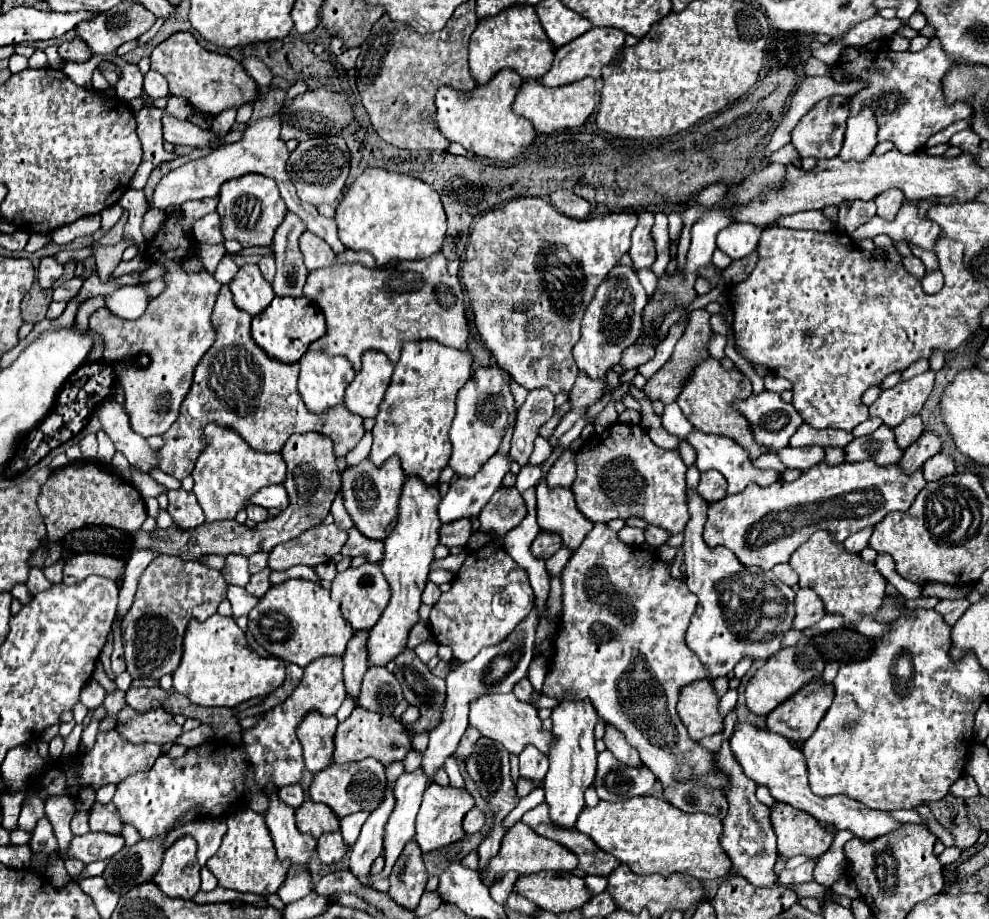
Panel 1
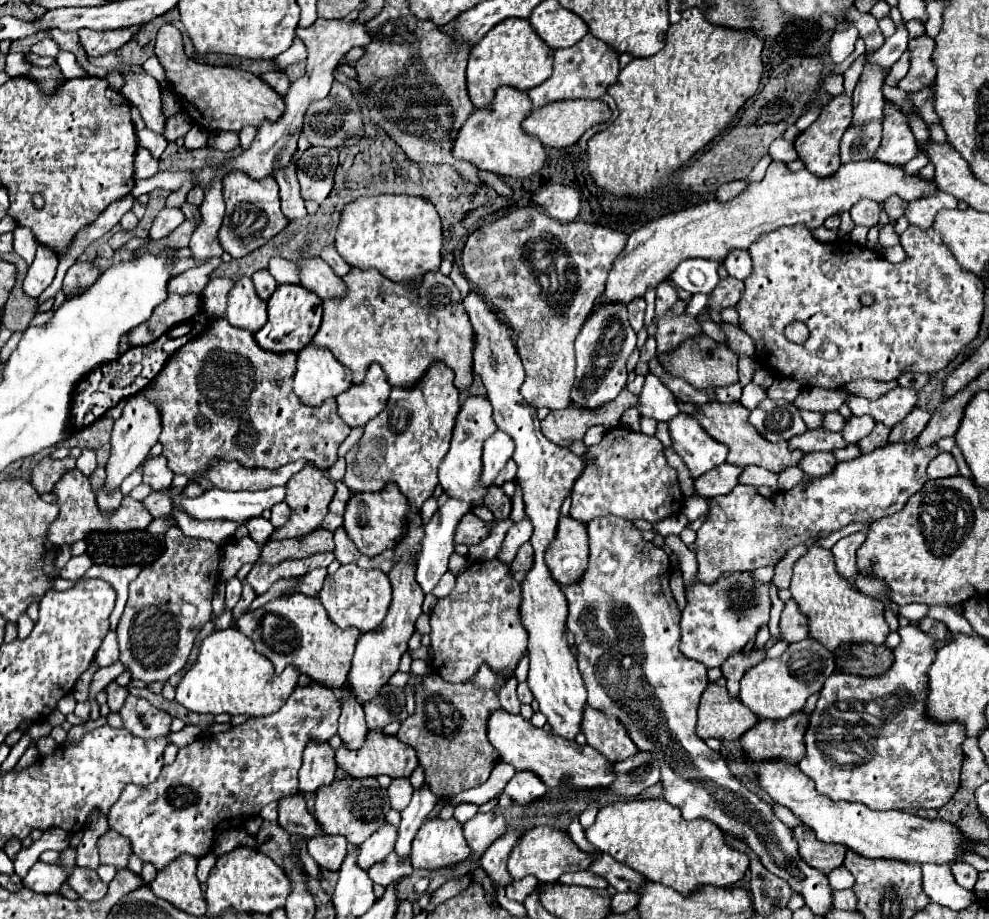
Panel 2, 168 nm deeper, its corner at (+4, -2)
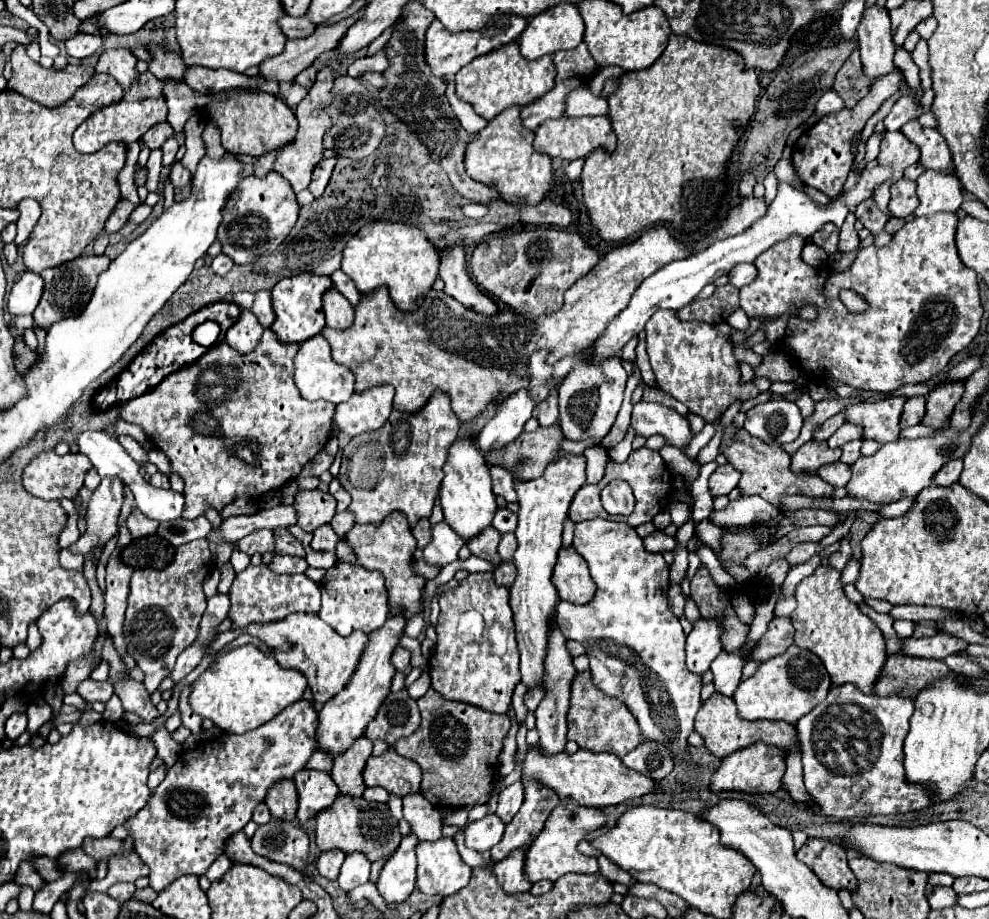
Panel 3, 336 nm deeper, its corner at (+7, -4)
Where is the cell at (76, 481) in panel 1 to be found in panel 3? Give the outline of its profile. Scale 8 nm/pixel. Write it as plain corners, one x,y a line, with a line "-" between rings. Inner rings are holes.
133,509
131,515
127,517
127,527
129,527
131,535
139,539
139,537
147,537
147,535
157,533
159,523
153,519
145,519
145,515
141,515
137,509

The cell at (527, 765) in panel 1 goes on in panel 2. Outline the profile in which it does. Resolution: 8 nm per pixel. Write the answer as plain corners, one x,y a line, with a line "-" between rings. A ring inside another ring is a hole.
518,771
506,785
504,793
508,797
512,797
512,801
516,805
524,805
528,801
534,801
538,797
542,797
548,791
548,787
544,785
544,781
532,773
532,771

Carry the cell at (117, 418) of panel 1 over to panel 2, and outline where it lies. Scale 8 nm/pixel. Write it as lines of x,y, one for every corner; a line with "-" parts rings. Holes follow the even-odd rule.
148,455
140,463
140,469
142,469
142,481
150,485
154,491
170,487
174,473
168,469
168,459
164,455
158,455
158,457

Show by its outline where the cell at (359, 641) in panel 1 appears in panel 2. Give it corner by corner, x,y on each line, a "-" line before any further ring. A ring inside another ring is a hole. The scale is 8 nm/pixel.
352,691
340,697
340,709
342,715
340,715
338,735
350,749
358,749
364,741
364,733
368,731
368,727
364,721
364,711
360,707
360,701

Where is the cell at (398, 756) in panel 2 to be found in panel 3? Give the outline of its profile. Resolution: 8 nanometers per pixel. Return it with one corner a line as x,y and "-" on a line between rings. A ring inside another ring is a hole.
387,749
381,757
369,757
363,779
367,787
383,787
397,797
405,797
419,793
421,767

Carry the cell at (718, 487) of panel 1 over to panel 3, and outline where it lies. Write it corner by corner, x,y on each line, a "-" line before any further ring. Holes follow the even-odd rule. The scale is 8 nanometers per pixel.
727,463
727,465
719,465
717,471
711,475
709,479
709,489
711,489
711,495
713,497
719,497
719,495
727,495
731,489
737,487
741,475
739,471

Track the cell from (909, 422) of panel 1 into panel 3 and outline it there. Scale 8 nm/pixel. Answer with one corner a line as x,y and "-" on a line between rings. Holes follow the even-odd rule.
909,397
901,415
901,429
919,425
925,415
925,397

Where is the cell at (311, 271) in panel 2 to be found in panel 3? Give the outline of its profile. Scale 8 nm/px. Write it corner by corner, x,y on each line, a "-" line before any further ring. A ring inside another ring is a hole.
333,287
333,291
325,293
323,299
323,313
325,313
325,327
331,329
347,329
353,325
355,313
349,303
345,303
345,297

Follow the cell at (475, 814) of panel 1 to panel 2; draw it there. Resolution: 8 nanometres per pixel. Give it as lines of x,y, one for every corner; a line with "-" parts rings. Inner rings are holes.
476,813
470,821
464,823
464,837
478,859
490,843
494,843
506,829
506,821
496,813

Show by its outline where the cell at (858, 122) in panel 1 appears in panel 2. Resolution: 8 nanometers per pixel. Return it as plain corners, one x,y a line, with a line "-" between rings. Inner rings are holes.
866,59
866,67
864,73
854,89
854,97
852,97
852,123
850,125
858,125
858,123
870,123
870,121
878,121
884,115
884,95
880,91
882,83
886,77
886,69
876,69
874,65
868,63

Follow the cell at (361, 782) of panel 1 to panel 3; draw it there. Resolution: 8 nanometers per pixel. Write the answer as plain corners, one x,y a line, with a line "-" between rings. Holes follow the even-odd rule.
339,795
337,803
333,803
333,807
329,811
321,811
321,815
317,815
317,847
319,851
331,851
331,849
341,849
345,855
349,853
363,853
371,863
381,859
381,857
391,857
393,851
399,847
403,835
399,833
399,821
391,815
389,807
383,803
371,803
361,799
349,799
349,795

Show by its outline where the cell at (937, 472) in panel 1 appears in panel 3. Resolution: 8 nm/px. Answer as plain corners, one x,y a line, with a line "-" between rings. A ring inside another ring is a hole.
953,459
953,461
949,461
949,463
933,477
933,483
935,483
935,485
953,485
953,483
959,481
961,469
963,469
963,461
961,461
961,459

